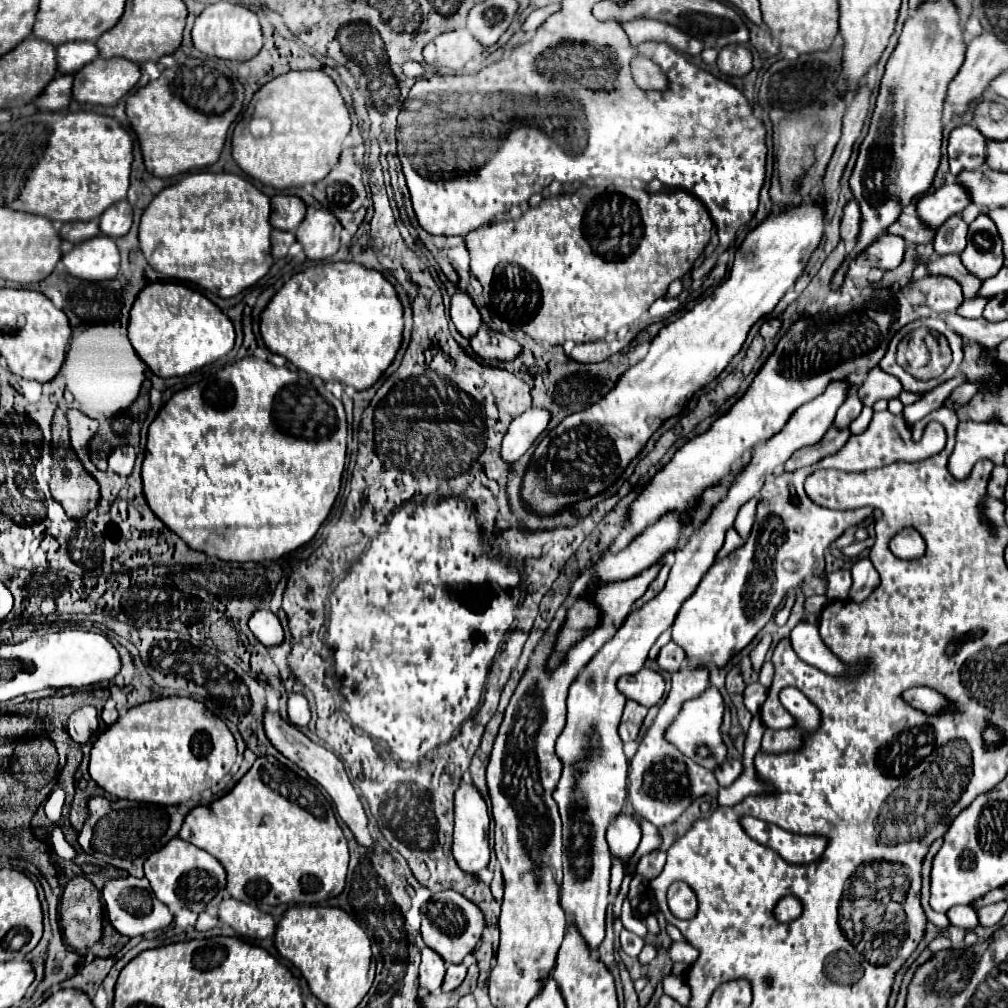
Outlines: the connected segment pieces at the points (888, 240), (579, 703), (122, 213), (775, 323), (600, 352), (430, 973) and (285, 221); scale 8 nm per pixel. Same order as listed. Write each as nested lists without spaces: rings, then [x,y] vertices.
[[[883,234],[871,244],[871,266],[879,270],[893,270],[903,262],[905,240],[893,234]]]
[[[847,382],[831,384],[825,390],[825,396],[817,396],[817,400],[811,400],[809,404],[797,408],[797,412],[793,412],[789,424],[785,424],[781,432],[751,450],[749,462],[739,470],[725,498],[721,498],[711,508],[707,520],[697,524],[689,532],[687,542],[675,550],[675,562],[671,566],[665,588],[657,594],[657,598],[649,600],[645,608],[633,610],[625,618],[617,634],[593,656],[593,660],[583,668],[583,672],[569,688],[567,726],[557,738],[557,756],[561,756],[563,760],[563,774],[553,792],[563,820],[563,884],[559,892],[559,902],[563,912],[577,926],[579,934],[591,950],[599,948],[605,938],[605,912],[609,904],[611,852],[605,840],[605,830],[609,822],[625,808],[627,758],[623,754],[623,742],[617,728],[627,698],[617,690],[617,680],[623,674],[633,674],[641,670],[647,660],[649,648],[655,644],[661,632],[671,628],[681,604],[695,592],[703,574],[715,562],[717,552],[721,550],[725,534],[733,526],[739,508],[759,494],[767,476],[783,470],[785,460],[795,450],[815,444],[823,438],[823,434],[835,420],[837,408],[845,402],[845,398]]]
[[[121,200],[121,204],[113,204],[113,208],[107,208],[101,214],[101,232],[105,236],[113,236],[113,238],[121,238],[129,232],[133,224],[133,208],[127,200]]]
[[[769,318],[769,320],[765,320],[765,322],[761,324],[759,334],[761,334],[765,340],[771,340],[771,338],[779,332],[779,328],[781,328],[781,318]]]
[[[607,342],[577,344],[571,352],[571,358],[577,362],[601,362],[605,356],[609,356],[609,344]]]
[[[423,948],[419,966],[419,984],[429,992],[435,992],[441,988],[443,976],[445,976],[445,966],[441,956],[437,956],[437,952],[433,952],[431,948]]]
[[[277,194],[271,198],[271,224],[277,230],[295,232],[305,216],[305,204],[297,196]]]

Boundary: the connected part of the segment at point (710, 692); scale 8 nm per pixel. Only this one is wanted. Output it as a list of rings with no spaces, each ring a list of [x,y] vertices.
[[[711,684],[701,696],[691,698],[683,704],[683,708],[677,714],[677,718],[673,720],[673,724],[665,730],[665,740],[669,744],[673,744],[681,754],[689,756],[693,762],[697,762],[709,770],[717,768],[725,760],[725,754],[727,754],[727,748],[723,744],[723,738],[719,732],[719,726],[723,720],[723,710],[725,710],[725,704],[723,704],[721,692]]]

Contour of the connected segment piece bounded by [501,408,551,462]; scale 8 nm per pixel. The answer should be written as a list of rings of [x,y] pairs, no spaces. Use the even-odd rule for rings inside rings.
[[[529,408],[529,412],[517,416],[503,440],[501,448],[503,460],[507,462],[519,460],[533,446],[533,442],[547,430],[549,422],[551,422],[551,412],[543,408]]]

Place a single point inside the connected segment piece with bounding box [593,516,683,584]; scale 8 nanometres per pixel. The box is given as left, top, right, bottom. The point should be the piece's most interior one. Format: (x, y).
(661, 538)

